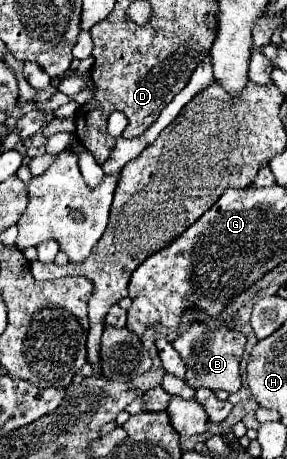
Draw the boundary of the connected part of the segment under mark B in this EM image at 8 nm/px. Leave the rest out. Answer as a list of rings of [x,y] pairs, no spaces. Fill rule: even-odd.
[[[189,322],[187,330],[173,340],[173,348],[179,352],[187,366],[185,382],[193,388],[209,388],[209,390],[227,390],[237,392],[241,388],[239,362],[245,350],[247,336],[243,332],[235,332],[225,324],[209,326],[201,322]]]

